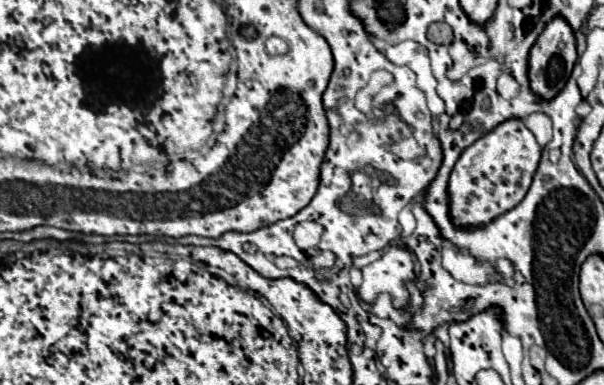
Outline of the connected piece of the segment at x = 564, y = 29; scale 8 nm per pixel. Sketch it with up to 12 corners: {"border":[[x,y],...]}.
{"border":[[555,16],[529,54],[533,92],[557,96],[577,62],[573,28]]}

